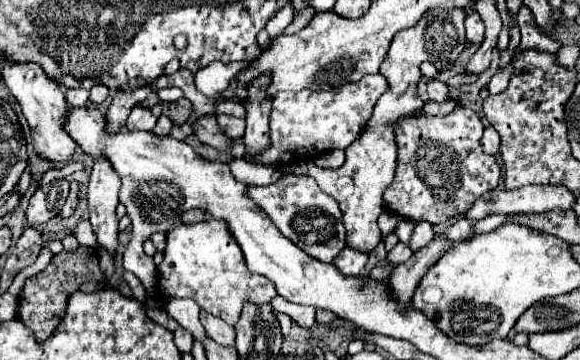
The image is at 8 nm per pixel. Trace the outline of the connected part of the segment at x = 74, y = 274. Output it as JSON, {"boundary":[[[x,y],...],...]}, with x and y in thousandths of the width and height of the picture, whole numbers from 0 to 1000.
{"boundary":[[[134,689],[131,700],[110,700],[107,694],[103,706],[97,706],[86,722],[79,750],[72,750],[69,761],[45,778],[41,806],[31,822],[31,883],[59,922],[66,950],[79,944],[97,917],[107,878],[114,872],[117,822],[124,811],[138,806],[138,794],[148,783],[166,783],[169,794],[179,794],[179,761],[169,739],[166,700],[155,689]]]}

